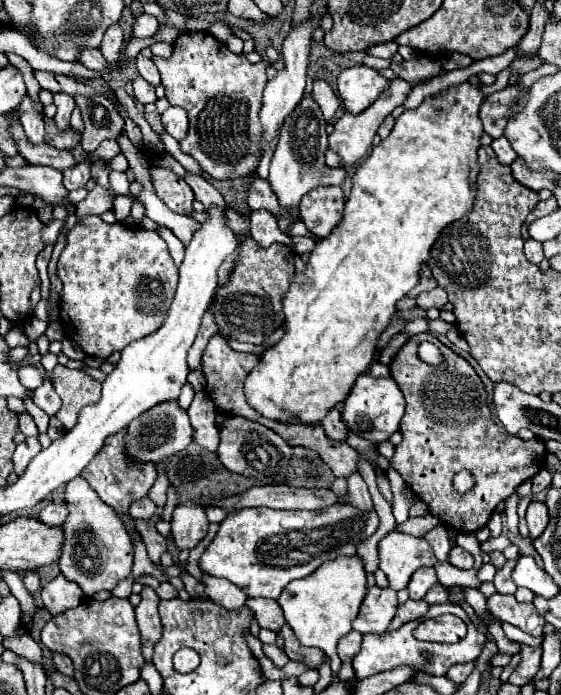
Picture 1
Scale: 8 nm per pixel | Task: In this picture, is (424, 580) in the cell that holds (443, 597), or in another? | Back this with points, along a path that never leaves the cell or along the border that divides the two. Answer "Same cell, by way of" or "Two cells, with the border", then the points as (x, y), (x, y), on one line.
Two cells, with the border (424, 600), (424, 598), (427, 596), (427, 593), (435, 585), (439, 584)

